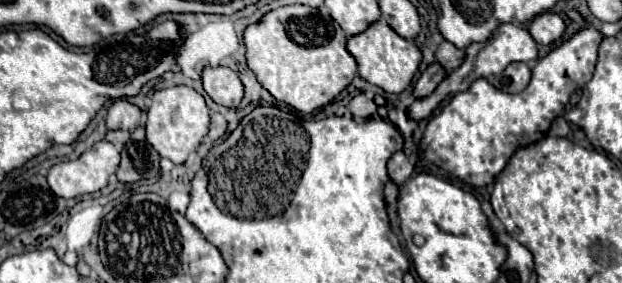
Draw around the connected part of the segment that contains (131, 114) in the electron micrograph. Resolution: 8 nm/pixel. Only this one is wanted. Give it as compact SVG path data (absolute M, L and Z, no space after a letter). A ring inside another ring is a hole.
M117 99L107 113L107 129L123 129L123 131L133 131L139 125L141 111L139 107L131 105L127 99Z

